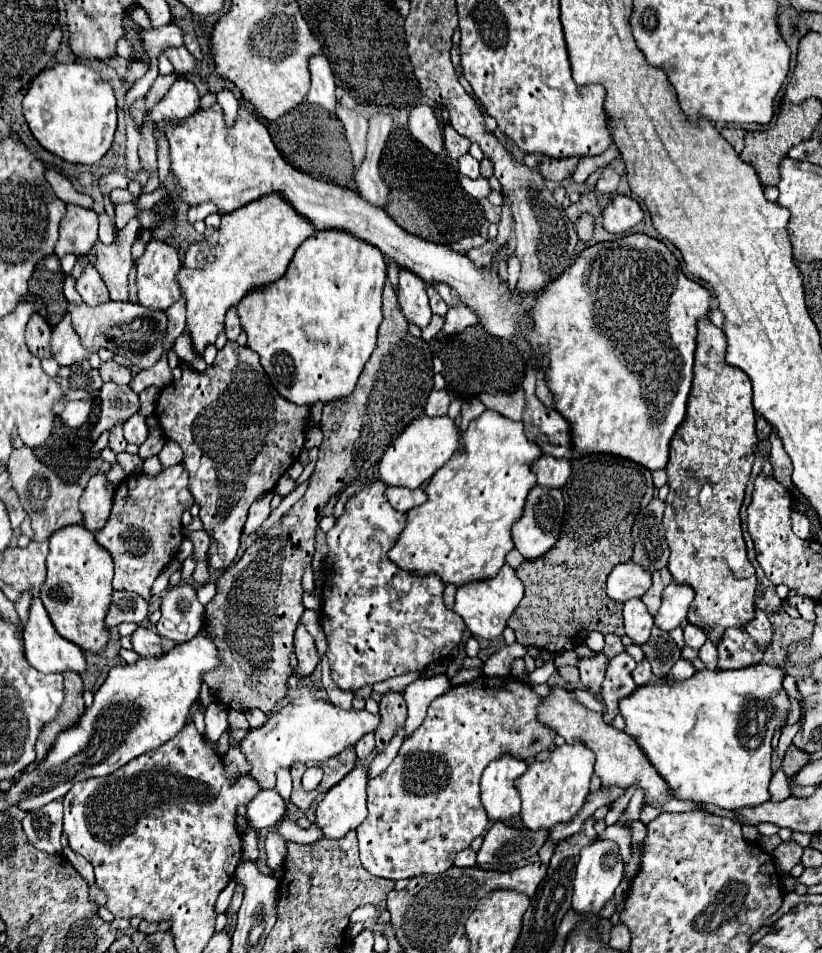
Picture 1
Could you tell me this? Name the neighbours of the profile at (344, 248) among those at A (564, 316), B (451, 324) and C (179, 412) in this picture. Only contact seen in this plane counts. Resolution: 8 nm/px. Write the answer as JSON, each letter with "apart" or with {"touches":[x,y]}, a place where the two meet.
{"A":{"touches":[356,238]},"B":"apart","C":{"touches":[271,382]}}

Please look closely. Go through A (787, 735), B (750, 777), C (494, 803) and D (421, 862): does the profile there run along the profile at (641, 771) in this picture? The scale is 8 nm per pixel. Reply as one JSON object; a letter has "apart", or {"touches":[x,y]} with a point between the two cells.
{"A":"apart","B":{"touches":[650,762]},"C":"apart","D":{"touches":[541,722]}}

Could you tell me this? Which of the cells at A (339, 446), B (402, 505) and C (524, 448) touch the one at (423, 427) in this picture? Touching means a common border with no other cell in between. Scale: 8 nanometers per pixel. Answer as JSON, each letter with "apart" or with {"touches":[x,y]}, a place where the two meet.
{"A":{"touches":[397,437]},"B":{"touches":[405,487]},"C":{"touches":[447,460]}}

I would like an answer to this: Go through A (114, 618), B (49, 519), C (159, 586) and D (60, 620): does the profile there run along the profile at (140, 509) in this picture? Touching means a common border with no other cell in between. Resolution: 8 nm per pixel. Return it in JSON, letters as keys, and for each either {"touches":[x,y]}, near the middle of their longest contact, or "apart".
{"A":{"touches":[132,592]},"B":"apart","C":{"touches":[154,581]},"D":{"touches":[110,558]}}

